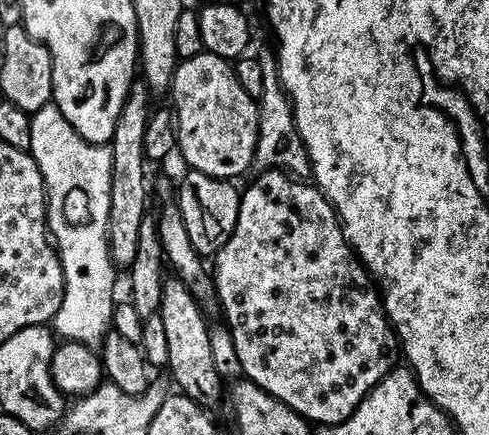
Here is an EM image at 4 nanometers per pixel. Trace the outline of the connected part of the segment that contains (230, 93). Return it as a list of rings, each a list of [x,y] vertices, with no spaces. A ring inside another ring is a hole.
[[[205,49],[196,57],[181,60],[174,70],[168,99],[174,102],[176,151],[182,154],[189,170],[231,181],[251,170],[258,140],[258,104],[244,93],[244,85],[236,81],[231,60],[216,57],[216,53]]]

